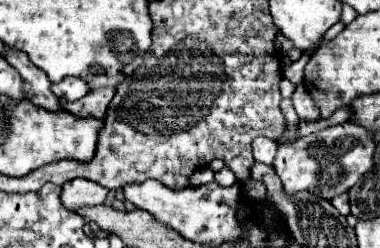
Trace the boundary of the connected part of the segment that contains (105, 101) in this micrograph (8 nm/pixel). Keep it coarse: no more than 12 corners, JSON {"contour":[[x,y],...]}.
{"contour":[[97,88],[77,102],[63,100],[75,116],[101,120],[113,96],[113,88]]}

